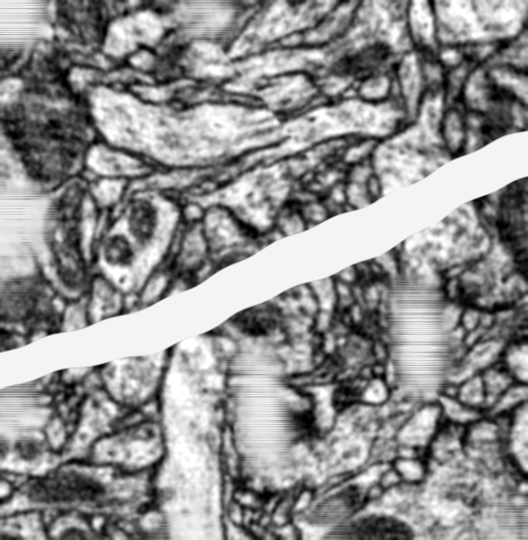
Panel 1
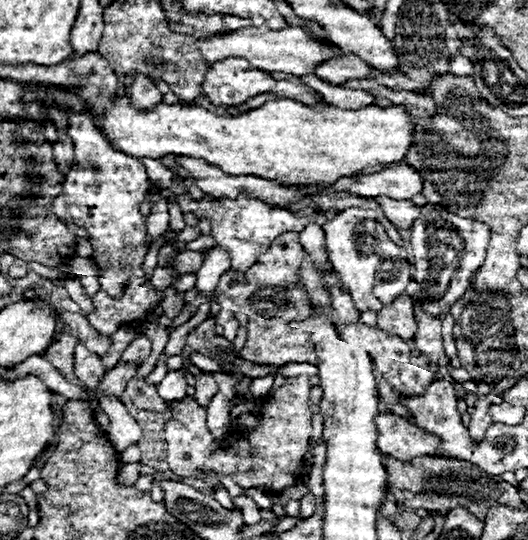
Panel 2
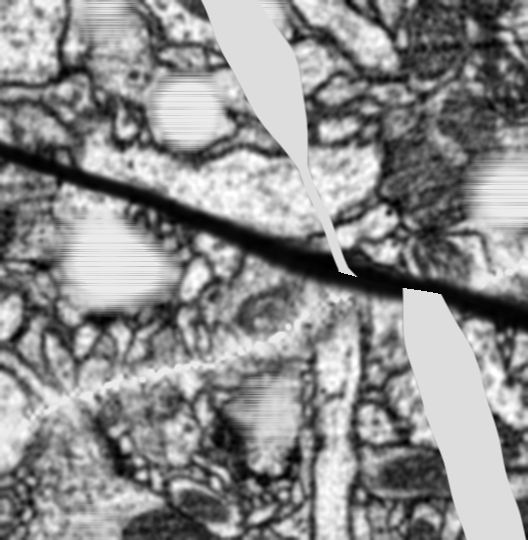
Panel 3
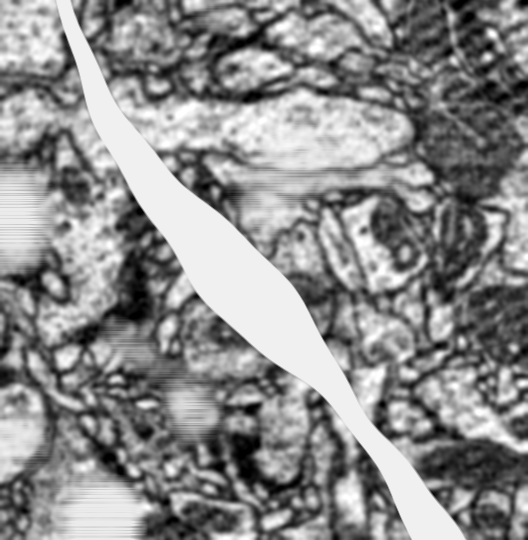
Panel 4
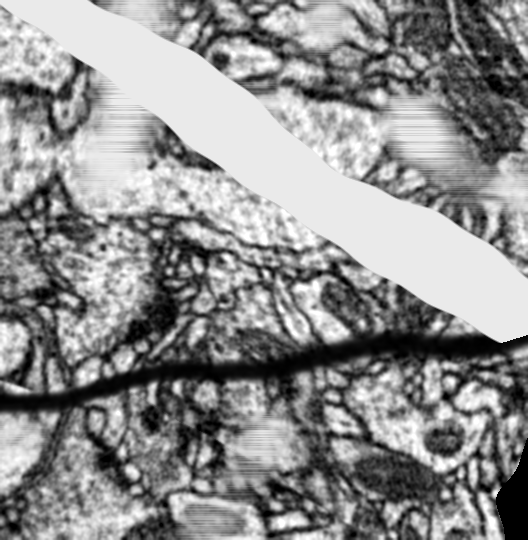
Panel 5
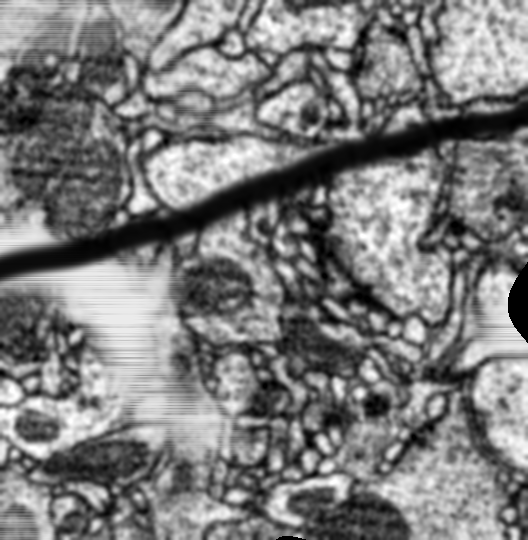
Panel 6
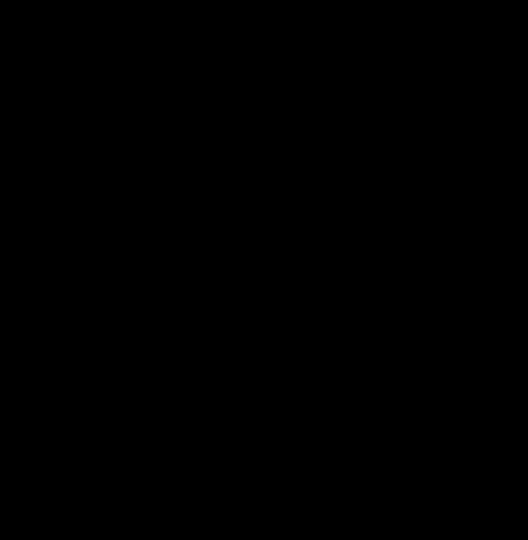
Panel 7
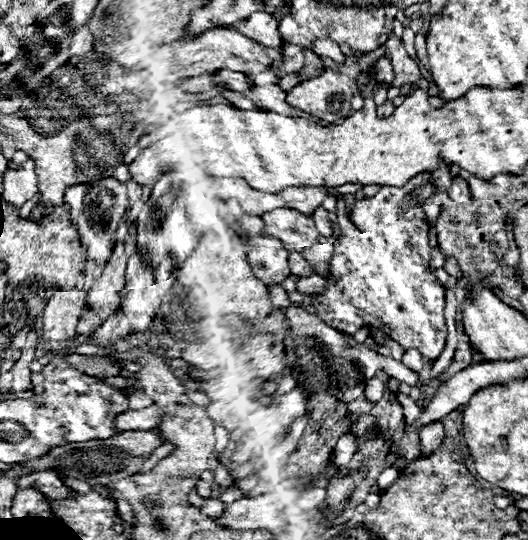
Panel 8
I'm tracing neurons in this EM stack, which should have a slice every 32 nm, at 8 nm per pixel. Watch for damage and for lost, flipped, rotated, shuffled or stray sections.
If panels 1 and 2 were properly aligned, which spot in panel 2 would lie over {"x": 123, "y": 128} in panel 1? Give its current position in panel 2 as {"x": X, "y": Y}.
{"x": 381, "y": 144}

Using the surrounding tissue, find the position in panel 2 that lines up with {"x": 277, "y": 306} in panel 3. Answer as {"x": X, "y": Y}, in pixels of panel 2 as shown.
{"x": 280, "y": 296}

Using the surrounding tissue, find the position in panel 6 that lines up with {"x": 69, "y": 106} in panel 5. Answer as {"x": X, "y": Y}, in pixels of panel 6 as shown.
{"x": 441, "y": 110}

